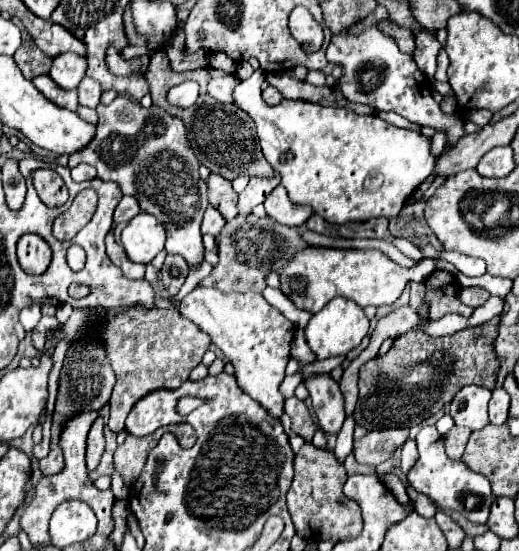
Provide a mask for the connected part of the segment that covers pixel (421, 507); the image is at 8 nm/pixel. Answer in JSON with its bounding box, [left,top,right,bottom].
[406,488,436,518]

